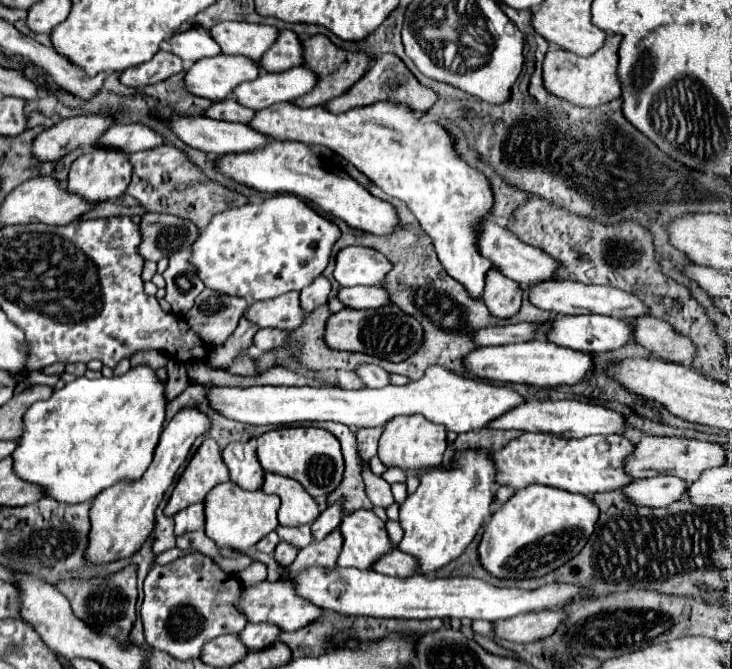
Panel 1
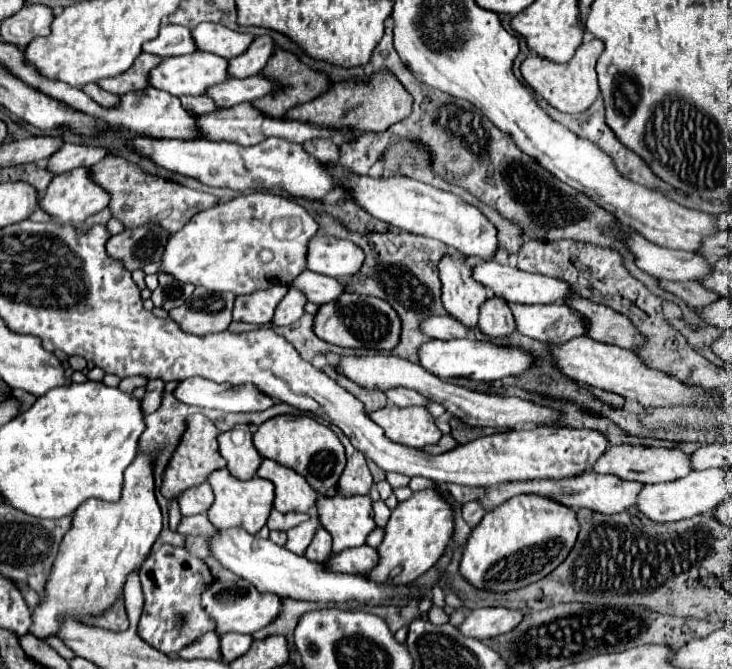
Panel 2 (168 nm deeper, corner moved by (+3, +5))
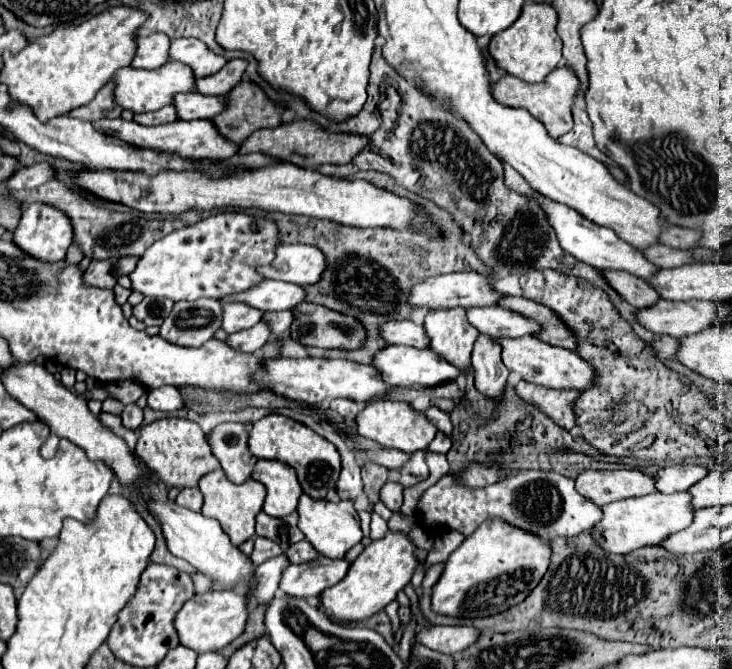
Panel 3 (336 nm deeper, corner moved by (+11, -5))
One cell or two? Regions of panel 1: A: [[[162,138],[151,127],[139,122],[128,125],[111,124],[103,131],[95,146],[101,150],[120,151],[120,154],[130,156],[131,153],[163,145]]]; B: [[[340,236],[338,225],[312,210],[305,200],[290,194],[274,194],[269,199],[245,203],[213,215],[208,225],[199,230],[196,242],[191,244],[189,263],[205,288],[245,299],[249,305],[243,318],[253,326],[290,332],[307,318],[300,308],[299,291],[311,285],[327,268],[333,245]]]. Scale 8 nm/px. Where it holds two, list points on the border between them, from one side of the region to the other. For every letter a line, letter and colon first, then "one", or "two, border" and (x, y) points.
A: one
B: two, border (298, 292), (290, 290), (273, 298), (249, 304)

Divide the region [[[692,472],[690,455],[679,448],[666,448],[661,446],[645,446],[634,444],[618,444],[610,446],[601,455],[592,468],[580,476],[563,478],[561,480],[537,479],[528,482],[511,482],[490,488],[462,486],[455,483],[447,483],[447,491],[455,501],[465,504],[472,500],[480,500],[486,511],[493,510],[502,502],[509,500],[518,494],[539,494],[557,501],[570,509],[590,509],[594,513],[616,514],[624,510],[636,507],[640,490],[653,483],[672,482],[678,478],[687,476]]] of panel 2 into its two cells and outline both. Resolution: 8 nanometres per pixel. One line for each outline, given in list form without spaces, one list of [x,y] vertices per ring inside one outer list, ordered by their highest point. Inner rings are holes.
[[[618,444],[610,446],[601,455],[592,471],[602,475],[614,475],[622,481],[638,481],[642,484],[653,485],[653,483],[672,482],[672,480],[683,478],[692,472],[692,466],[690,466],[690,455],[679,448]]]
[[[587,471],[580,476],[573,478],[563,478],[561,480],[537,479],[528,482],[511,482],[490,488],[479,488],[462,486],[455,483],[447,483],[447,491],[453,496],[455,501],[465,504],[472,500],[480,500],[486,511],[493,510],[502,502],[509,500],[518,494],[539,494],[557,501],[561,505],[568,506],[570,509],[590,509],[594,513],[616,514],[624,510],[636,507],[640,490],[644,487],[642,482],[622,481],[614,475],[597,474],[595,471]]]

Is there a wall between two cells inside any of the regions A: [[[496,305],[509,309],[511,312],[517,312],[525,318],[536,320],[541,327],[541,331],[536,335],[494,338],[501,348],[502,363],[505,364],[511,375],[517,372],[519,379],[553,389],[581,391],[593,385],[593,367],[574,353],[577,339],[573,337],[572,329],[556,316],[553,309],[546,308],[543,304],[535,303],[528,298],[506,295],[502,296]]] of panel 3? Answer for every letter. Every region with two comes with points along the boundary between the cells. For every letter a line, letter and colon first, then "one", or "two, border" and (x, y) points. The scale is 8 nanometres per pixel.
A: two, border (535, 337), (551, 345), (565, 347), (573, 351)

